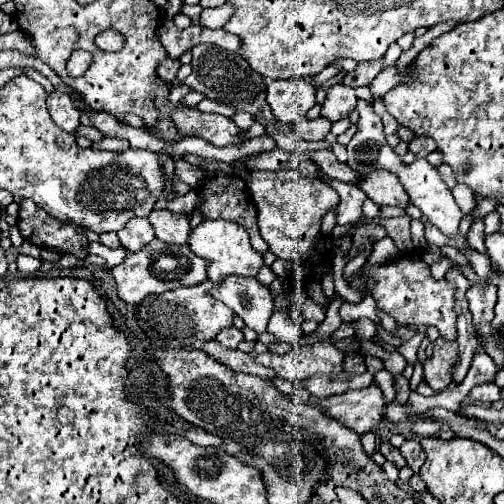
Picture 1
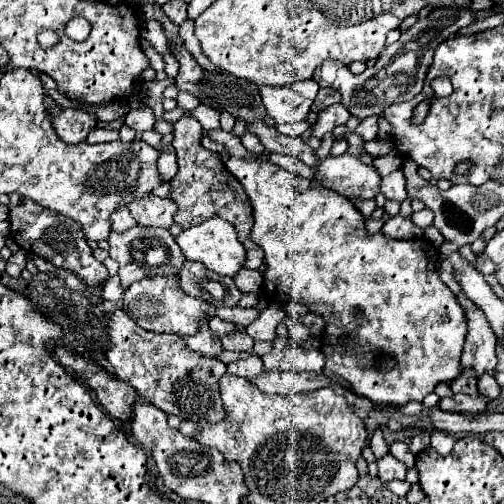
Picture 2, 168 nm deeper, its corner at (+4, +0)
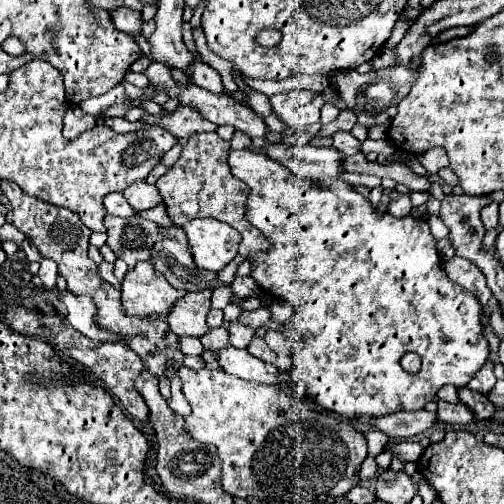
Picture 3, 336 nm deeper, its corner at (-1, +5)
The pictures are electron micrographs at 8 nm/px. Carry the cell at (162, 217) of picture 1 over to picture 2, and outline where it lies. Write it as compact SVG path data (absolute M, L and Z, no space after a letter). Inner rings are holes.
M153 194L131 200L127 208L131 216L137 220L137 224L161 228L169 228L173 224L173 214L177 212L175 202L171 198L157 198Z

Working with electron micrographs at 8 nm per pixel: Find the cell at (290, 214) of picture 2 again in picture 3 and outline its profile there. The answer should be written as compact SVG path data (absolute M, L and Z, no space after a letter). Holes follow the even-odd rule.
M250 149L230 151L228 165L232 169L232 175L242 179L250 187L248 211L246 211L248 221L256 229L260 229L264 233L264 237L270 241L268 251L248 257L256 265L254 271L250 273L250 277L254 277L258 281L258 285L265 293L268 292L274 299L290 301L298 309L298 315L292 317L290 323L286 323L286 331L284 331L284 335L294 341L294 355L292 355L294 365L290 369L292 393L296 393L298 397L310 397L310 399L318 401L318 405L322 405L324 409L336 411L342 417L352 419L358 415L382 417L382 415L390 415L396 411L424 409L424 405L436 397L436 393L442 385L452 383L456 387L464 387L470 383L472 375L486 363L486 337L482 335L482 305L470 291L464 291L464 287L452 283L448 279L448 275L444 275L444 269L442 269L442 263L440 263L438 251L436 251L436 239L432 237L430 227L424 219L414 219L414 217L396 219L388 213L378 211L376 207L372 207L372 203L362 193L354 191L352 185L344 183L342 179L324 179L324 181L300 179L298 175L292 175L292 171L288 171L288 167L280 167L280 163L276 163L274 159L268 159L266 155L254 153ZM406 351L414 351L420 355L422 367L418 373L406 373L400 367L400 357Z

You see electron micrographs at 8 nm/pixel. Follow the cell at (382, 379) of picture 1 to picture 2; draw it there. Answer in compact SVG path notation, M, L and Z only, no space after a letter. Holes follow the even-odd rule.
M378 426L370 440L370 447L376 459L390 452L389 445L385 442L381 427Z

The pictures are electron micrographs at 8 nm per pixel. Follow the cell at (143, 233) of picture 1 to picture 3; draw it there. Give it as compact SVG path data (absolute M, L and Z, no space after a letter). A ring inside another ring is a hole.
M110 193L104 197L104 207L110 215L118 215L118 217L132 217L136 211L128 205L128 201L124 199L122 193Z

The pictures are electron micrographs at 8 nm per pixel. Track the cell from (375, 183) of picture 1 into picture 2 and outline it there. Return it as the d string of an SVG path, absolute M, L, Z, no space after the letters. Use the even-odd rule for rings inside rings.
M351 154L327 156L315 166L315 182L323 188L339 192L341 196L353 198L373 198L379 192L381 176L373 166L363 164Z

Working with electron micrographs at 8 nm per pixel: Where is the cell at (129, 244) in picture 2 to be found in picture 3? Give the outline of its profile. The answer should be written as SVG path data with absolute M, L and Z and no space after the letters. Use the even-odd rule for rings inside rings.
M108 215L104 219L108 245L116 253L116 257L124 259L128 269L136 267L140 261L152 259L152 243L164 239L154 221L142 219L140 215L132 215L128 219Z

